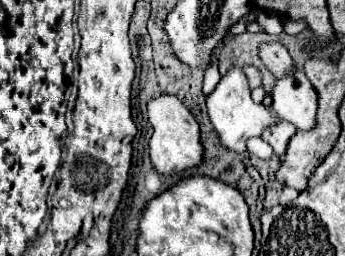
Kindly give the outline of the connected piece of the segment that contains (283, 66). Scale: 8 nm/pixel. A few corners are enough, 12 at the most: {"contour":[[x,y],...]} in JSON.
{"contour":[[263,44],[259,56],[275,78],[293,72],[283,44]]}

